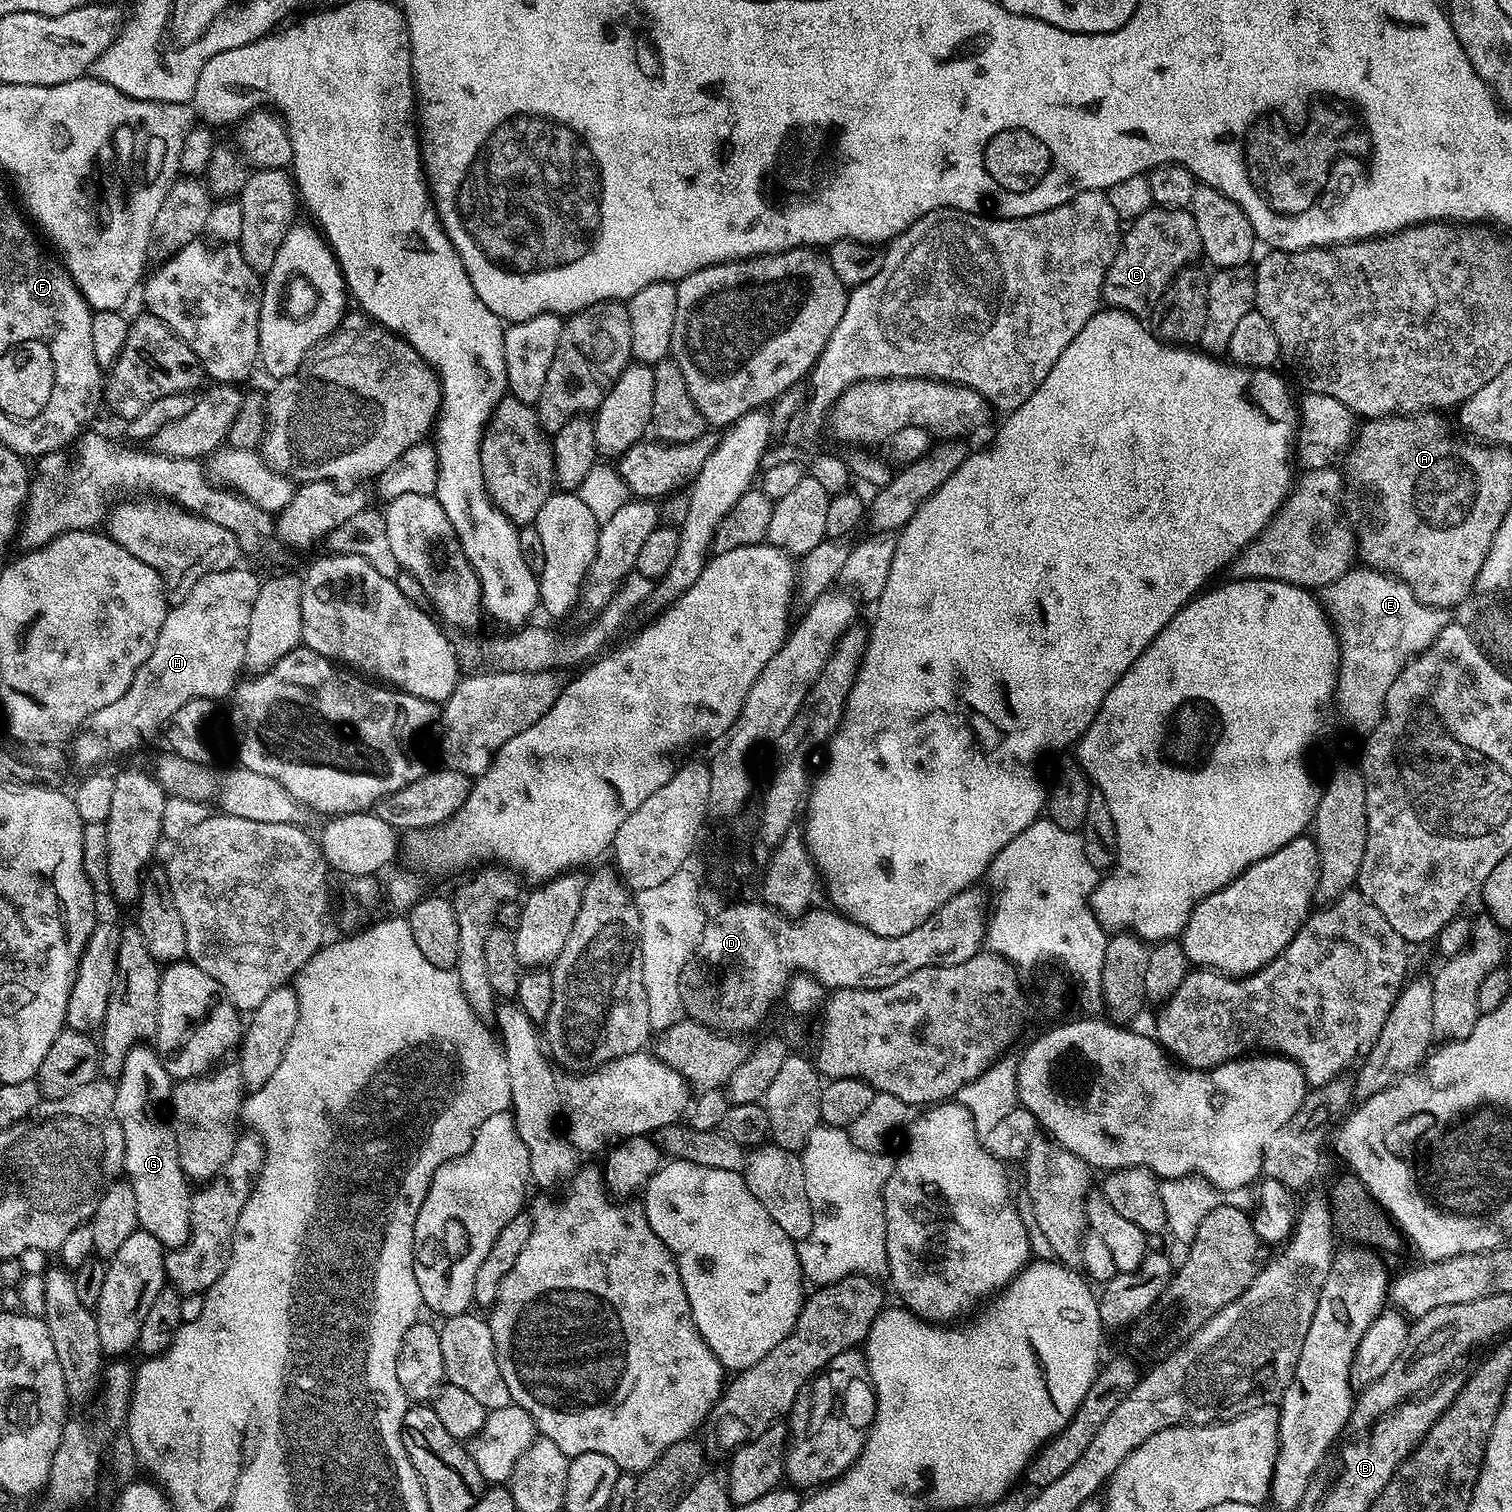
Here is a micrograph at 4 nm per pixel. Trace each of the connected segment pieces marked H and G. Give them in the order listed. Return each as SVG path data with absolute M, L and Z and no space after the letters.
M243 566L218 570L217 572L206 574L202 578L198 578L198 582L194 582L190 594L186 594L184 601L169 607L168 613L166 614L166 622L162 622L162 630L158 634L158 642L154 646L150 658L146 658L146 662L142 662L138 674L134 674L134 682L130 682L130 690L126 690L126 694L122 694L122 698L118 698L118 702L113 702L110 706L102 706L102 710L94 710L94 714L90 714L90 718L86 718L86 722L82 722L80 727L76 729L76 735L72 737L70 747L72 747L73 758L76 759L82 767L88 768L84 770L92 770L97 766L104 766L107 760L112 759L122 752L128 752L131 748L138 747L143 740L150 739L156 731L157 735L157 733L167 725L169 718L174 714L174 710L178 710L179 707L184 706L186 702L190 702L191 700L219 702L223 696L225 699L225 697L231 693L242 676L244 655L246 654L246 634L250 630L250 610L254 610L254 598L258 598L258 590L260 589L261 583L261 577L256 577L250 569L243 568Z
M137 1046L126 1054L114 1083L116 1093L112 1114L124 1139L123 1175L134 1190L136 1223L143 1231L154 1234L165 1249L181 1248L188 1241L190 1232L192 1192L190 1181L179 1165L175 1134L164 1117L174 1085L172 1076L156 1057L155 1047Z

